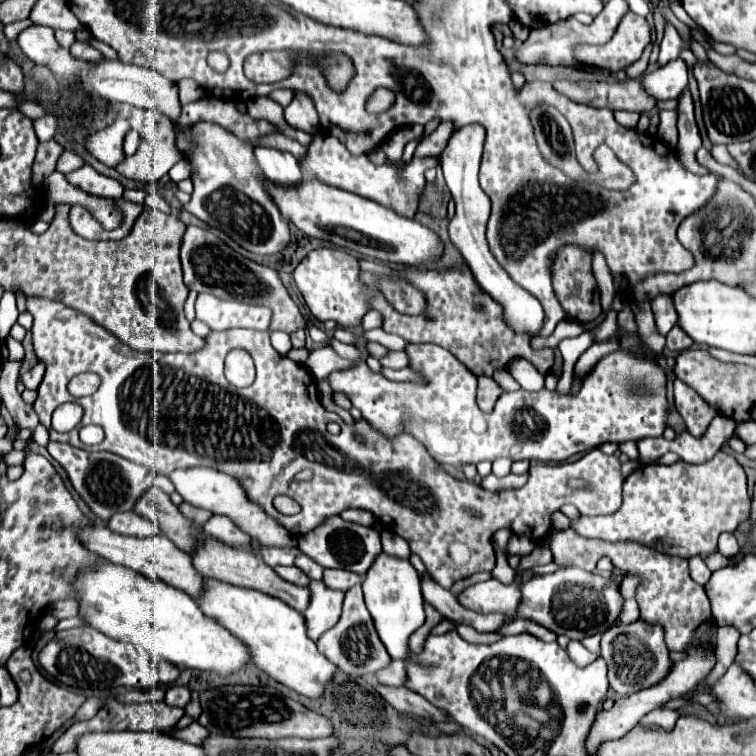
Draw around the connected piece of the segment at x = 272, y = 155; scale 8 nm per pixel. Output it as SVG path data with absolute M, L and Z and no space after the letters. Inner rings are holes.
M255 147L255 157L267 181L281 187L293 187L303 181L301 165L291 153L271 147Z

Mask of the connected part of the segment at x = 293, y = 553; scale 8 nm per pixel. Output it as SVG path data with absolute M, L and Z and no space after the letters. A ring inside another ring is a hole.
M263 547L263 561L269 567L275 565L295 565L297 555L301 555L299 547L287 547L287 549L277 549L277 547Z

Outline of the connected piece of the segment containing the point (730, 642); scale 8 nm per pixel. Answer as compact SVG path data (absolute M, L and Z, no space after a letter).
M731 625L719 627L719 631L717 631L717 665L707 677L719 677L719 673L723 673L723 669L727 669L727 665L731 665L731 661L735 661L739 635L741 633Z

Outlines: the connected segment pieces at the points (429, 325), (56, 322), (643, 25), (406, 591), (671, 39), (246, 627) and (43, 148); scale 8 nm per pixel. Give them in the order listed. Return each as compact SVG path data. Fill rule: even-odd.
M409 269L405 273L397 273L405 281L413 283L427 295L427 311L423 315L401 315L391 305L387 305L383 293L379 291L377 277L369 271L361 273L361 281L369 287L369 291L377 291L373 301L373 309L379 309L385 317L383 329L387 333L395 333L405 337L409 343L437 343L439 347L449 349L459 361L463 361L475 375L491 375L493 367L505 367L515 357L525 357L543 373L547 373L553 365L553 351L541 349L531 351L531 337L519 337L519 333L511 333L507 325L503 325L503 313L499 313L499 305L475 285L471 271L417 271Z
M27 297L27 309L33 313L35 319L31 327L33 347L39 361L45 363L45 375L37 389L39 395L33 407L39 413L41 425L49 429L51 441L69 443L79 449L91 449L91 451L111 451L115 455L127 457L133 463L145 465L159 475L167 475L179 467L217 469L221 473L235 477L241 483L249 501L259 505L269 517L273 517L295 537L313 531L325 519L339 515L345 509L371 511L383 523L385 529L397 533L409 543L411 553L417 553L421 557L421 561L427 567L427 573L445 589L449 589L457 579L469 577L477 571L491 571L495 567L495 549L491 537L499 529L509 529L515 535L523 535L539 543L541 539L547 537L551 529L551 515L559 511L563 505L567 503L575 505L581 515L609 515L615 513L623 501L625 477L621 475L621 461L617 455L605 455L599 449L591 449L575 463L561 463L561 465L533 463L529 469L527 485L513 491L493 493L481 489L477 483L471 483L467 479L459 481L451 477L427 453L427 449L419 445L419 441L415 441L411 435L399 435L387 441L385 437L379 437L379 433L375 433L371 425L367 425L367 421L363 423L361 419L355 425L347 425L337 413L327 411L319 403L315 379L311 377L311 373L307 373L307 369L303 369L301 363L295 363L289 357L279 355L269 341L269 333L257 333L253 329L229 329L229 331L211 333L207 337L205 349L193 355L139 353L123 345L103 327L95 325L89 317L83 317L81 313L75 313L73 309L57 301ZM237 347L249 351L257 367L257 379L253 381L253 385L245 389L233 387L223 375L225 355ZM83 371L97 373L101 377L101 385L93 395L75 399L67 391L67 383ZM67 401L75 401L83 405L85 415L83 421L73 431L57 433L51 427L51 415L61 403ZM89 423L101 425L105 429L103 443L85 445L79 439L79 429ZM329 423L341 425L341 433L331 435L327 431ZM303 469L313 471L313 479L299 481L295 475L301 473ZM571 477L589 479L589 483L593 485L591 491L579 493L569 489L567 479ZM277 495L287 495L295 499L301 505L301 511L291 517L281 515L273 507L273 499Z
M629 11L621 19L611 41L607 41L605 45L579 45L575 49L575 57L585 65L617 73L619 69L639 61L649 43L651 25L645 17L639 17Z
M381 553L365 575L363 593L365 593L365 605L375 621L375 629L383 645L387 647L391 659L413 663L411 649L409 649L409 637L425 623L419 573L413 569L413 565L407 559L395 559L395 557Z
M667 23L667 25L665 25L665 37L663 37L663 41L661 41L661 51L659 51L657 65L659 65L659 67L667 65L669 61L677 59L677 57L681 55L681 51L685 51L685 49L691 49L691 45L681 39L681 35L677 33L677 29L675 29L671 23Z
M205 579L205 593L203 599L199 599L199 605L207 617L213 617L241 641L247 641L253 663L271 679L309 699L325 697L327 685L333 683L339 669L327 661L327 657L319 653L315 641L309 639L305 617L301 613L295 613L295 609L271 595L253 589L221 585L219 581L211 579Z
M57 141L39 143L37 157L35 157L35 163L33 163L33 185L37 185L37 187L43 185L45 177L49 177L55 171L57 161L63 155L63 151L65 149Z

